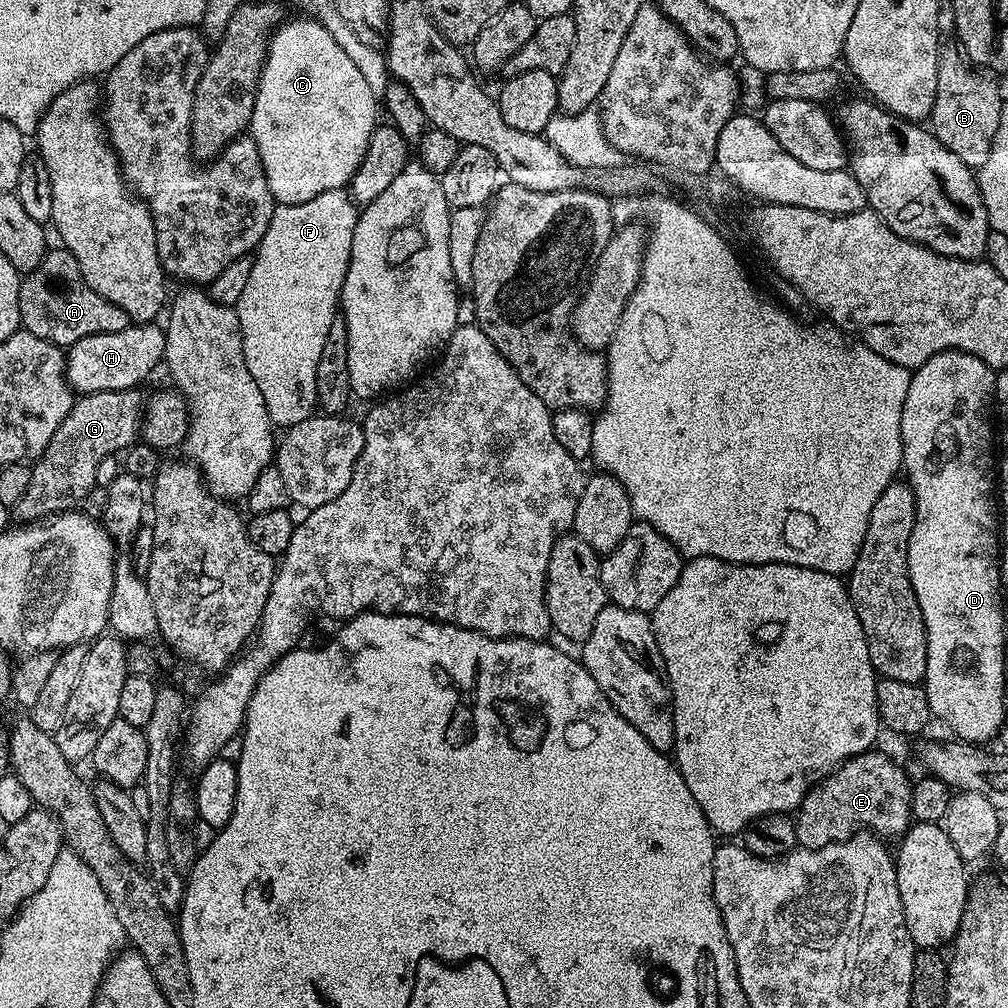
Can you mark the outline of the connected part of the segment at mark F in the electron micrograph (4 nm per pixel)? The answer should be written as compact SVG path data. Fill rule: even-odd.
M345 189L326 191L326 193L302 204L277 205L271 214L270 226L267 227L267 232L263 235L262 242L253 255L250 282L246 282L246 290L242 290L242 298L234 305L236 317L242 330L242 350L246 358L246 370L250 370L254 382L258 382L258 390L262 390L262 398L266 398L266 410L277 429L286 430L317 411L318 364L322 358L322 348L326 345L330 324L333 318L338 315L341 287L344 284L346 270L352 256L353 230L357 224L359 213L355 201L351 199Z

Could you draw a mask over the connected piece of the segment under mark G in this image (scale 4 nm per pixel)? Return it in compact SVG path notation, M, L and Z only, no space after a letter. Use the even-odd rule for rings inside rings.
M135 388L118 390L117 392L89 392L81 395L73 403L70 414L54 430L54 438L50 438L50 446L31 465L30 486L26 494L18 498L14 509L14 516L20 522L40 522L45 518L59 516L62 512L73 511L90 494L92 488L97 487L96 475L98 462L107 456L116 456L137 443L142 432L142 417L146 411L146 396L143 391Z

